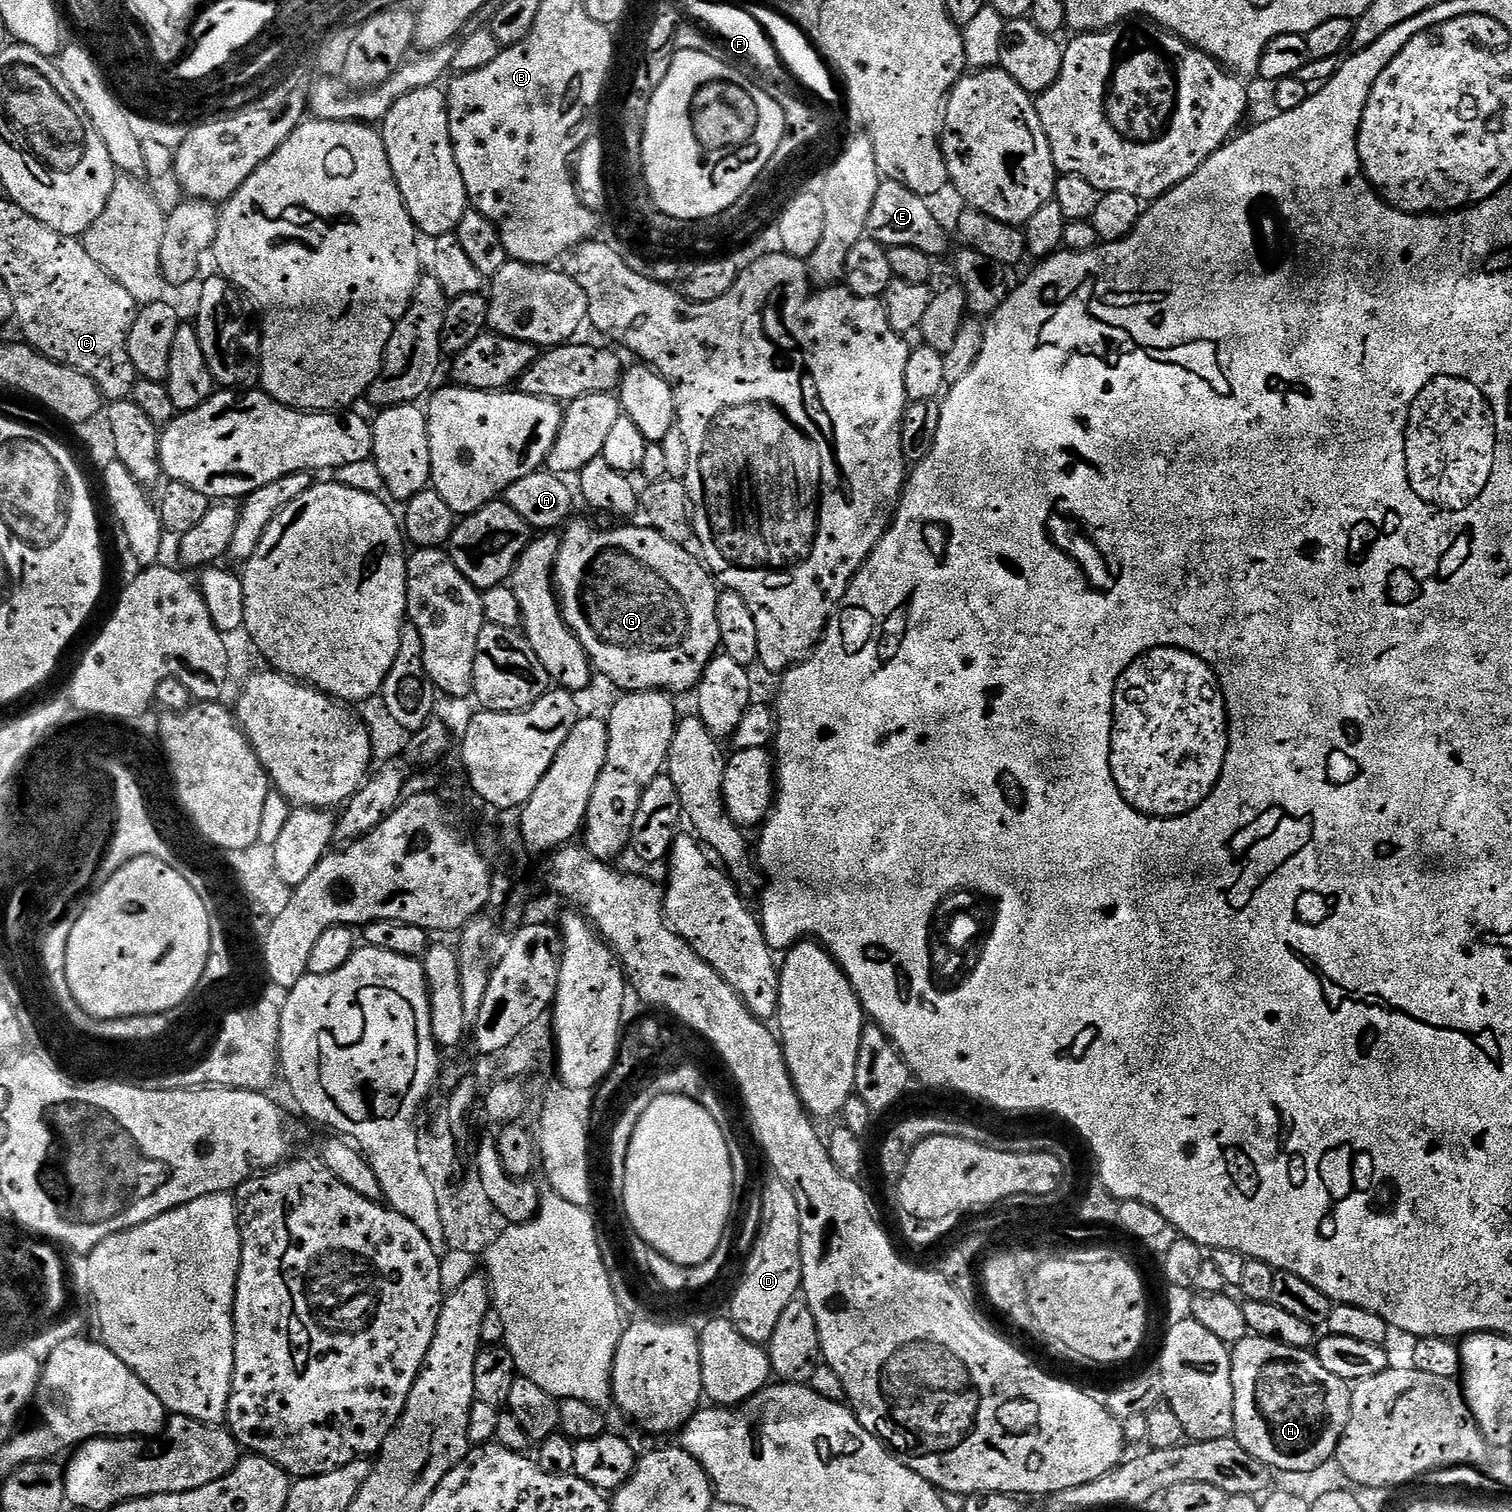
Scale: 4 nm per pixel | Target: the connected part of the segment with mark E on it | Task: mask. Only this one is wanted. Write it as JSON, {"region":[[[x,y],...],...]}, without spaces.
{"region":[[[881,179],[878,198],[874,198],[874,206],[870,208],[867,235],[888,248],[910,246],[922,250],[928,256],[939,258],[948,248],[948,236],[928,204],[931,203],[925,197],[914,194],[914,190],[902,182]]]}

